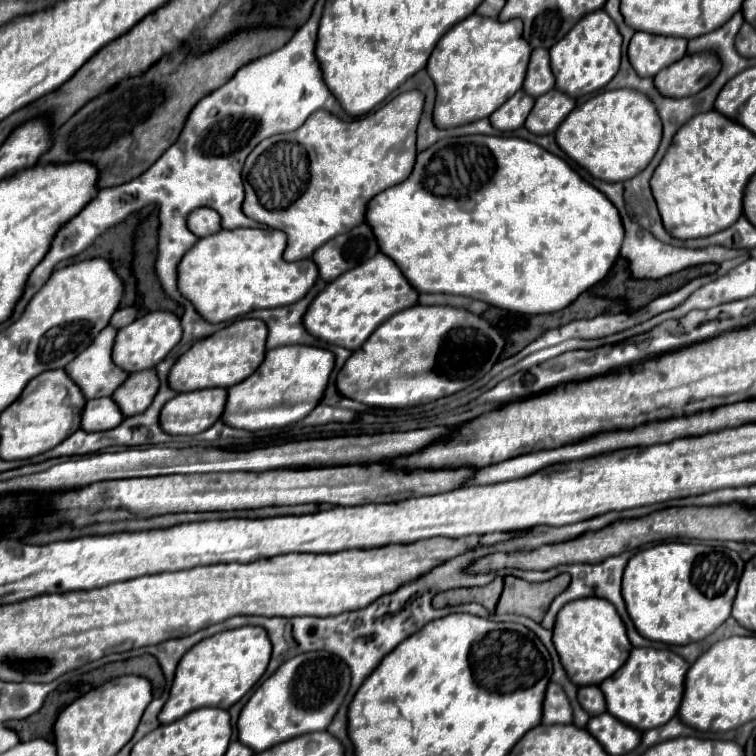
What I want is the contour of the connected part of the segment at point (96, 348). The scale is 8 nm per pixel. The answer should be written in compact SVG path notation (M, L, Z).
M107 326L105 332L101 332L93 344L73 360L73 364L65 366L67 374L81 388L85 398L113 396L117 386L121 386L129 376L129 372L113 364L111 350L115 336L117 328Z

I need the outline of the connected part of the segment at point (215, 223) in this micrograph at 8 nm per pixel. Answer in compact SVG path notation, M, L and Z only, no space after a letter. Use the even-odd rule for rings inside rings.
M199 208L199 210L193 210L187 218L187 226L189 230L199 236L199 238L205 238L205 236L211 236L211 234L217 234L221 230L221 216L217 210L211 210L211 208Z

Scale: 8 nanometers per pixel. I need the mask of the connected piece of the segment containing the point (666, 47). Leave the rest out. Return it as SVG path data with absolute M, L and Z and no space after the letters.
M635 32L629 42L629 62L639 76L657 76L663 68L681 60L687 52L687 40L675 36L655 36Z

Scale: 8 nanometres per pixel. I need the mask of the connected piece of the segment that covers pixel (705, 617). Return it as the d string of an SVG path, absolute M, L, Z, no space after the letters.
M669 542L637 552L623 574L627 612L643 638L671 646L699 642L729 616L745 562L735 550Z

